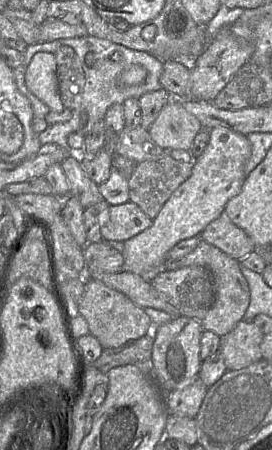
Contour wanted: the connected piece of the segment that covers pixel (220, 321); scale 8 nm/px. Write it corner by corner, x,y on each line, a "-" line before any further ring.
202,239
192,252
176,261
179,261
179,268
199,265
207,268
211,272
215,298
207,314
201,320
201,324
204,330
212,331
219,336
227,334
243,319
250,300
250,290
247,280
241,272
240,261

